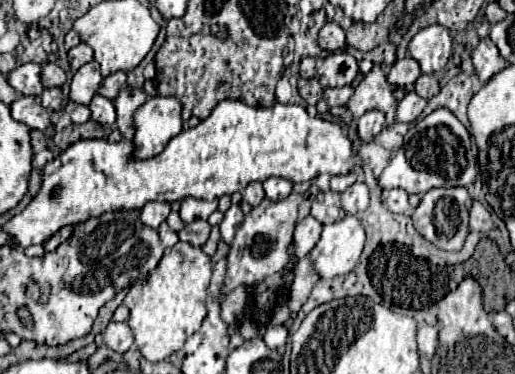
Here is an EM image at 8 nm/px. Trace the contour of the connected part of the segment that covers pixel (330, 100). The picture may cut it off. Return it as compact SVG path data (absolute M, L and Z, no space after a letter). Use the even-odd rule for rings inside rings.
M345 85L345 87L339 87L339 89L324 89L323 91L323 99L329 107L345 105L351 95L353 95L353 87L351 85Z

